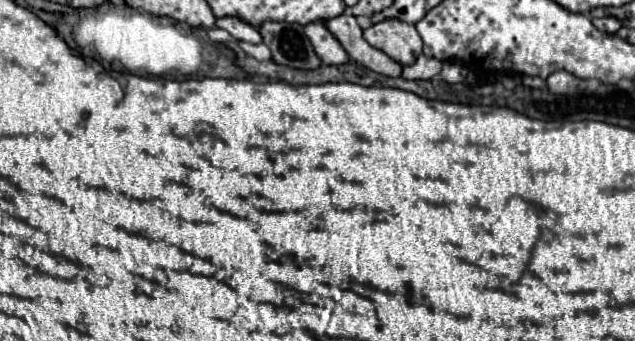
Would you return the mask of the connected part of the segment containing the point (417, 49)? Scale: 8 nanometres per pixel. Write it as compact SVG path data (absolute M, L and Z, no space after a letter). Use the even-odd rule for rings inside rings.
M389 19L363 29L363 37L401 65L413 65L423 51L423 39L415 25Z

